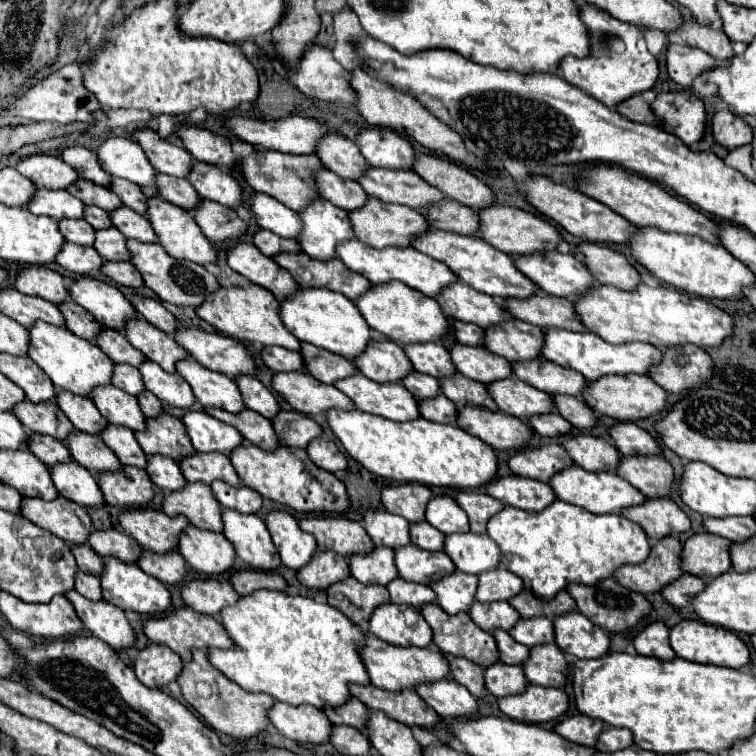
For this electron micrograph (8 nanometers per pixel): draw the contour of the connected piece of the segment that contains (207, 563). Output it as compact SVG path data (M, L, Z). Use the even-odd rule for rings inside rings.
M187 526L179 536L179 554L193 570L207 576L229 574L235 568L235 548L223 534Z

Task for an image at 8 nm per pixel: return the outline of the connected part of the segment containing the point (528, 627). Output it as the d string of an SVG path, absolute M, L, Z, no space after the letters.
M543 616L519 618L519 622L509 630L509 634L527 648L537 644L549 644L553 642L553 622Z

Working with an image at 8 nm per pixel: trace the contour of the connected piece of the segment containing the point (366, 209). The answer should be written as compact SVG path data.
M369 196L367 202L359 210L347 212L347 216L351 220L351 228L355 232L355 238L361 240L367 246L373 246L373 248L387 248L387 246L405 248L405 246L411 246L411 238L429 228L427 218L421 212L411 210L409 206L385 204L385 202L379 202L377 198L373 198L373 196Z

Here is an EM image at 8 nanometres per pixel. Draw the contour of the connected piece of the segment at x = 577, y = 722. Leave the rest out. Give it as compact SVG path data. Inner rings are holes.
M573 714L561 718L555 726L553 732L557 732L561 738L581 744L581 746L595 746L595 738L599 736L599 730L603 730L603 722L597 722L593 718L587 718L583 714Z

